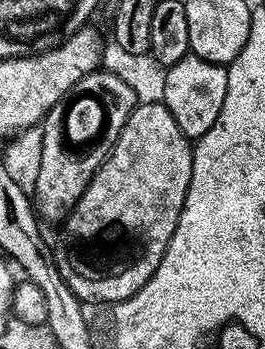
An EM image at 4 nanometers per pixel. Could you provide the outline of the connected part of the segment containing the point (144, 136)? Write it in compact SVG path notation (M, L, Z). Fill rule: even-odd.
M162 100L147 101L136 104L135 110L129 115L129 119L125 123L125 127L121 131L121 135L117 139L117 143L113 147L113 151L107 156L107 161L93 175L93 179L89 183L89 187L85 187L85 191L71 212L63 218L58 226L59 238L53 241L53 252L55 255L55 265L61 271L61 279L65 279L65 283L69 287L69 291L73 291L73 295L77 295L79 300L84 303L90 301L104 301L107 307L114 306L117 301L124 301L133 295L137 295L137 291L141 291L141 287L145 287L145 283L149 283L149 279L157 271L157 267L161 263L161 259L165 255L165 251L169 247L169 239L173 239L173 231L177 231L177 219L181 219L181 211L185 203L185 195L189 191L189 179L193 175L193 145L181 131L181 127L177 127L177 119L173 119L173 115L169 115L169 107L165 107Z

